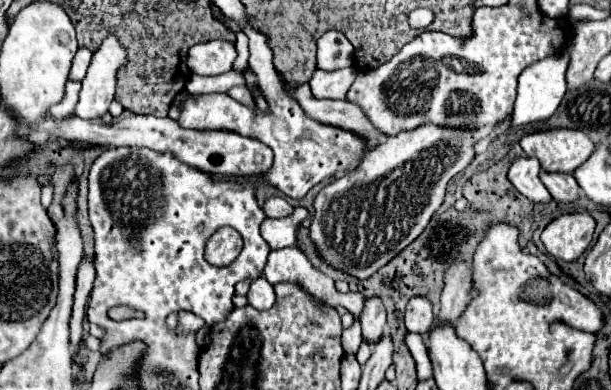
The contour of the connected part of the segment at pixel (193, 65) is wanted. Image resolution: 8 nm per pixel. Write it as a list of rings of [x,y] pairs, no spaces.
[[[228,41],[198,43],[188,51],[188,69],[196,75],[220,75],[232,69],[236,57],[236,47]]]

